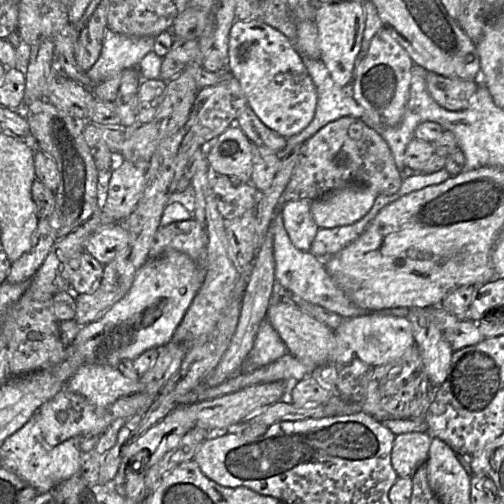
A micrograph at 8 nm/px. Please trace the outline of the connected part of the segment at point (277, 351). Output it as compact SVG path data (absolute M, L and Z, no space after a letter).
M264 319L258 328L253 348L243 365L243 371L267 365L286 354L286 345L269 321Z

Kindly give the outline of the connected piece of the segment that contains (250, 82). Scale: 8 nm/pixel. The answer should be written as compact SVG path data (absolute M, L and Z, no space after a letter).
M236 18L228 35L227 70L239 81L246 104L268 128L282 137L289 138L300 133L313 119L317 93L304 66L303 56L287 37L271 26L259 20L243 21Z

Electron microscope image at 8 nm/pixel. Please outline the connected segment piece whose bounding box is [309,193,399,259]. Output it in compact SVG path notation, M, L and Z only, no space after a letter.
M399 194L378 195L373 206L360 220L347 226L319 229L309 250L314 256L326 259L356 240L382 208L396 201Z

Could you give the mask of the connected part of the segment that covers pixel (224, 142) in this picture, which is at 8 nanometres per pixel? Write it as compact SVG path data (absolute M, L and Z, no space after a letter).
M230 125L212 140L206 157L212 174L227 176L237 183L250 183L252 143L237 125Z

